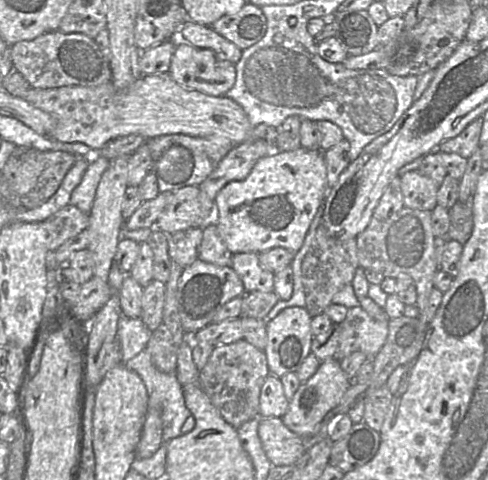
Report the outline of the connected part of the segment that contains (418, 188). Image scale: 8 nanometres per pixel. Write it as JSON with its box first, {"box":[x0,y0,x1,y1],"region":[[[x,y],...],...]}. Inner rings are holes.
{"box":[401,171,439,211],"region":[[[410,171],[401,178],[401,191],[404,206],[417,210],[432,211],[437,205],[439,186],[429,177],[418,171]]]}

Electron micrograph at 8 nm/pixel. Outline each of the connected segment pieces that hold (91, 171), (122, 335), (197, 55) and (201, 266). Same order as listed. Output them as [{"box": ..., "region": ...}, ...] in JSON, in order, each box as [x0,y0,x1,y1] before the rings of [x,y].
[{"box":[69,157,108,213],"region":[[[103,157],[92,158],[83,175],[82,181],[72,192],[69,204],[76,206],[85,213],[89,213],[96,196],[99,182],[108,166],[108,159]]]},{"box":[116,313,152,363],"region":[[[122,313],[116,333],[116,339],[121,347],[122,363],[145,350],[151,334],[152,330],[140,318],[130,318]]]},{"box":[168,38,235,96],"region":[[[181,38],[177,41],[176,50],[172,56],[168,74],[181,87],[210,96],[224,96],[235,84],[235,64],[222,58],[212,50],[197,48]]]},{"box":[177,259,247,337],"region":[[[196,259],[187,266],[178,283],[177,301],[181,325],[191,337],[213,322],[218,310],[233,298],[247,293],[239,275],[231,266],[219,266]]]}]

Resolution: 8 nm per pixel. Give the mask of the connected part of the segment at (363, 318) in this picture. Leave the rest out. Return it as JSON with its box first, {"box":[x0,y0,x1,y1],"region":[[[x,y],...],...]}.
{"box":[333,305,387,361],"region":[[[361,305],[351,307],[346,318],[339,323],[339,344],[333,358],[341,361],[356,351],[373,358],[385,344],[387,336],[387,321],[375,320]]]}

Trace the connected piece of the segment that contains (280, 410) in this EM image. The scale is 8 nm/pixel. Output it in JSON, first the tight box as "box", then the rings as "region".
{"box":[259,375,289,418],"region":[[[269,375],[260,390],[259,416],[281,418],[288,410],[289,400],[284,393],[280,377]]]}

